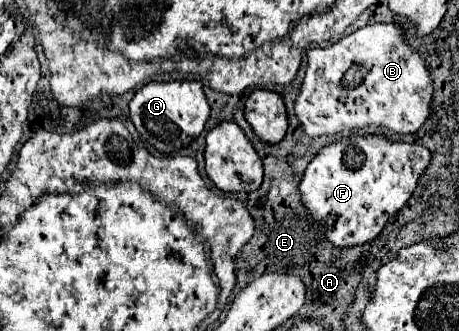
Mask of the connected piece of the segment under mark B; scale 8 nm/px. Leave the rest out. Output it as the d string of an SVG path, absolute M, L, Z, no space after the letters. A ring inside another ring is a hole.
M374 23L354 31L348 37L342 37L332 47L310 49L308 51L308 69L302 81L300 95L296 97L296 117L304 127L308 137L322 135L350 135L358 129L374 127L374 129L390 129L398 135L416 133L426 117L430 115L430 99L432 99L432 79L426 69L424 59L406 47L402 29L394 23Z

